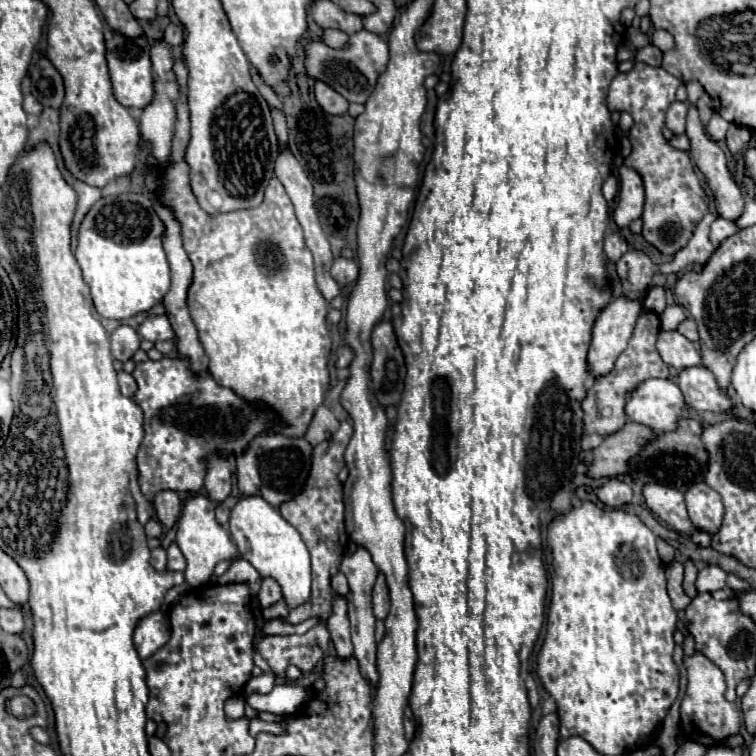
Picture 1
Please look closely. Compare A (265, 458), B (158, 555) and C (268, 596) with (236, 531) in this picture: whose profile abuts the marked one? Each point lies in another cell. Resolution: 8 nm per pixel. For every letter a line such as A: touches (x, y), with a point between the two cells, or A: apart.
A: touches (261, 498)
B: apart
C: touches (277, 584)

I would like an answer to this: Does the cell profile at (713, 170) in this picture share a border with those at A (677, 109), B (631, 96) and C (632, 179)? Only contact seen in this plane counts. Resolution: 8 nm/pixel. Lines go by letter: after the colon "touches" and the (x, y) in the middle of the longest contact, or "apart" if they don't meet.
A: touches (686, 118)
B: touches (693, 163)
C: apart

